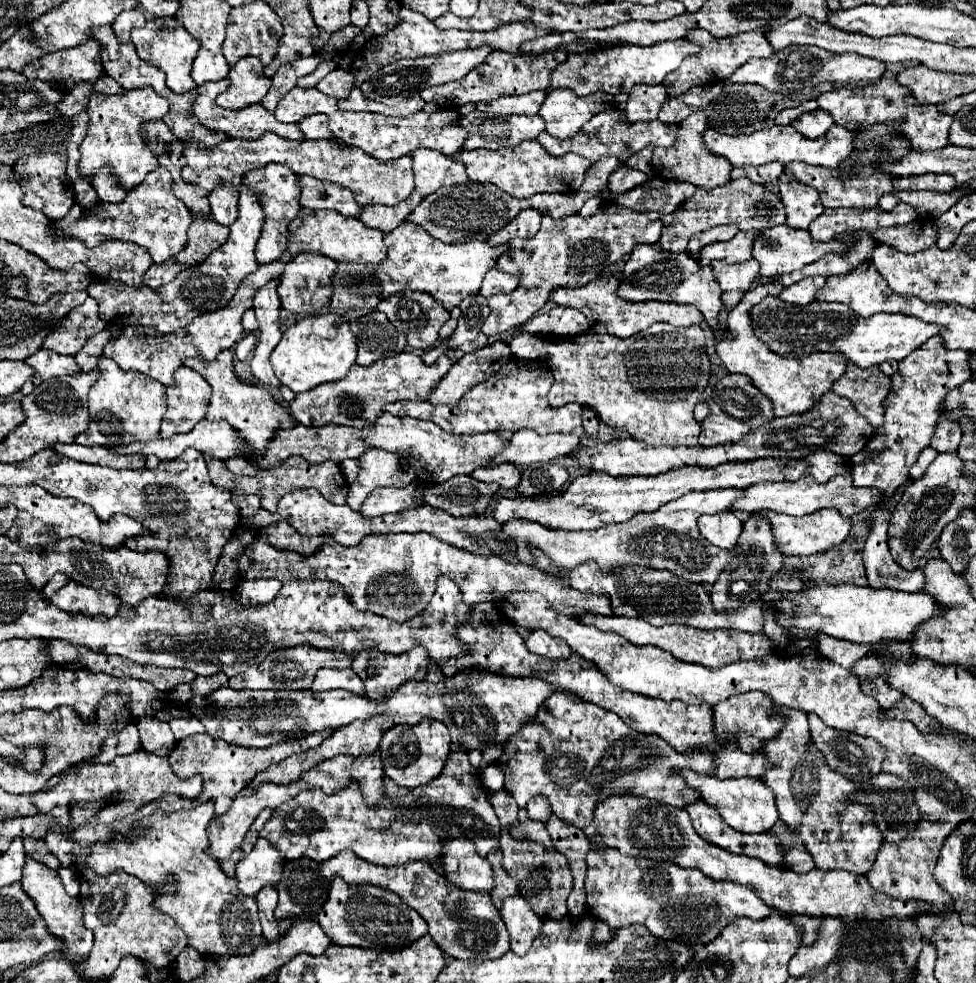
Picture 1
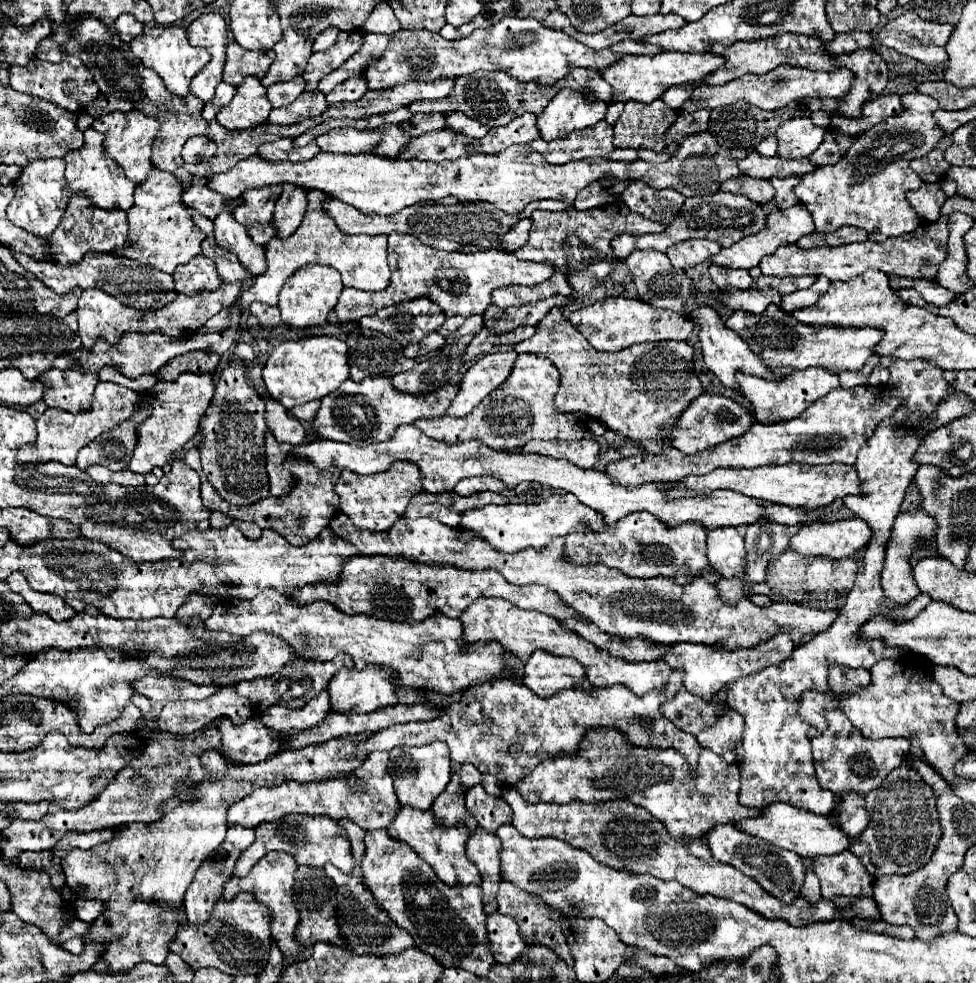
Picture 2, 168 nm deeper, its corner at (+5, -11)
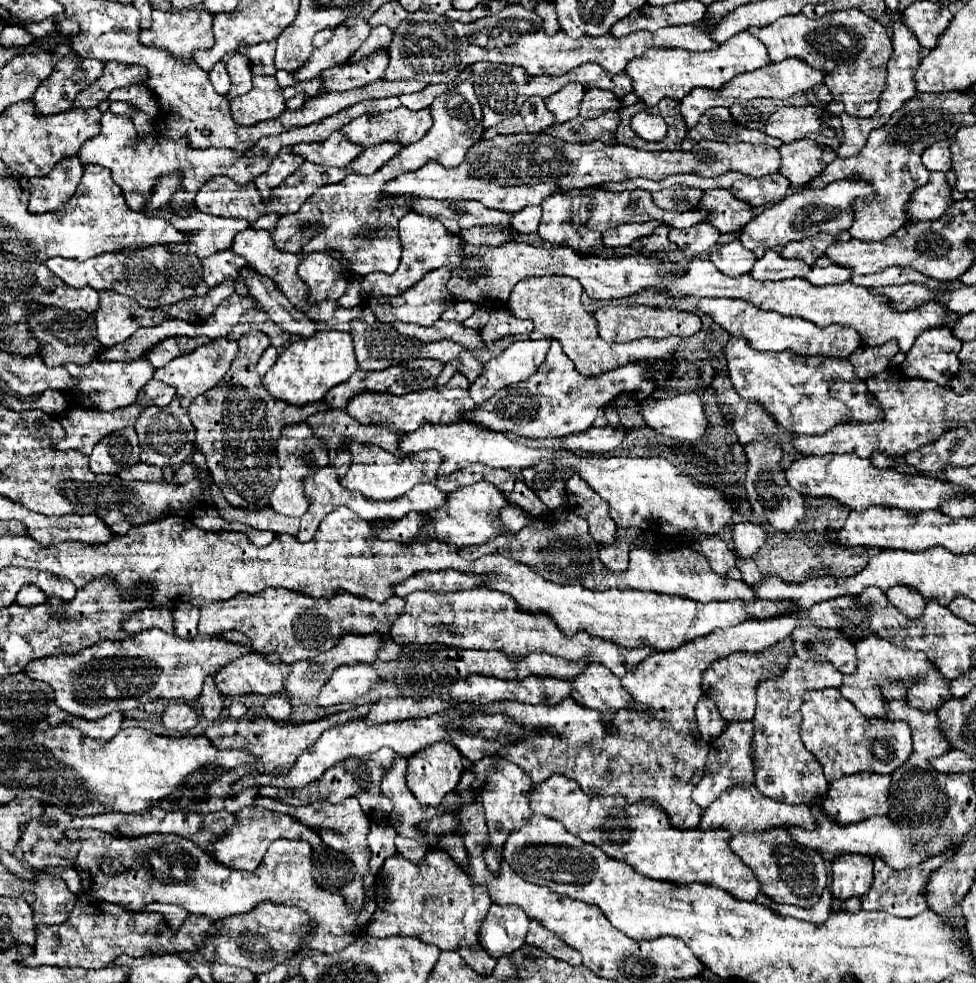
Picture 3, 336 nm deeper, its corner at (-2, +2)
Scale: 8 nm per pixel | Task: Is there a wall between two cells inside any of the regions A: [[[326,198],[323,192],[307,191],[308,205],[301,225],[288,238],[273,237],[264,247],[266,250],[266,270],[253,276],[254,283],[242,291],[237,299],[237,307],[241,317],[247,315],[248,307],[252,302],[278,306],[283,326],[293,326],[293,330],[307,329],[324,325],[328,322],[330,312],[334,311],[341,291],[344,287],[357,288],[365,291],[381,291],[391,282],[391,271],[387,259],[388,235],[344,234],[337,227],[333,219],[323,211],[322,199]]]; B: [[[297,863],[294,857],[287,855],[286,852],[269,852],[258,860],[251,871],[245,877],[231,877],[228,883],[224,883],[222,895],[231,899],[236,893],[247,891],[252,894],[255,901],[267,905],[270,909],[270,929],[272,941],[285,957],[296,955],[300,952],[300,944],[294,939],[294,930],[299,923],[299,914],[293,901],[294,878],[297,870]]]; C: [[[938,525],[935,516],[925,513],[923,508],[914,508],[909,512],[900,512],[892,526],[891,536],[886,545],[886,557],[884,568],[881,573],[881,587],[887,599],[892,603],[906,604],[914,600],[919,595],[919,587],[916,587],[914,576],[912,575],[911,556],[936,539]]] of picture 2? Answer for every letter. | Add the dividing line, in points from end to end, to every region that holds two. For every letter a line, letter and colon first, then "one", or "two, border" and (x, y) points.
A: two, border (343, 287), (340, 273), (331, 265), (303, 264), (280, 287), (277, 305)
B: one
C: one

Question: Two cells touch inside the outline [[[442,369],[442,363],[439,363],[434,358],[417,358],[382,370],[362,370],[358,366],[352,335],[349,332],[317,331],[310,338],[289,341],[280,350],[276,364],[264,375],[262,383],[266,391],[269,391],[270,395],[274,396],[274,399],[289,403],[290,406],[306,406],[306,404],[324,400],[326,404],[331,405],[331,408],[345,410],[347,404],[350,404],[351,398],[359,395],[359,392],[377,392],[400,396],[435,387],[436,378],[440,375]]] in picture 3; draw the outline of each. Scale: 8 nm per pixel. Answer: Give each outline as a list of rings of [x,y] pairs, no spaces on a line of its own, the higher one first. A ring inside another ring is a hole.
[[[317,331],[307,339],[289,341],[280,352],[276,364],[262,378],[266,391],[274,399],[290,406],[306,406],[322,402],[332,387],[345,383],[359,368],[352,335],[342,331]]]
[[[434,358],[412,359],[382,370],[366,371],[358,368],[345,383],[340,383],[340,385],[328,390],[324,401],[326,404],[330,404],[331,408],[345,410],[347,404],[350,404],[351,398],[359,395],[359,392],[377,392],[400,396],[425,391],[426,388],[435,387],[436,378],[440,375],[442,369],[442,363]]]

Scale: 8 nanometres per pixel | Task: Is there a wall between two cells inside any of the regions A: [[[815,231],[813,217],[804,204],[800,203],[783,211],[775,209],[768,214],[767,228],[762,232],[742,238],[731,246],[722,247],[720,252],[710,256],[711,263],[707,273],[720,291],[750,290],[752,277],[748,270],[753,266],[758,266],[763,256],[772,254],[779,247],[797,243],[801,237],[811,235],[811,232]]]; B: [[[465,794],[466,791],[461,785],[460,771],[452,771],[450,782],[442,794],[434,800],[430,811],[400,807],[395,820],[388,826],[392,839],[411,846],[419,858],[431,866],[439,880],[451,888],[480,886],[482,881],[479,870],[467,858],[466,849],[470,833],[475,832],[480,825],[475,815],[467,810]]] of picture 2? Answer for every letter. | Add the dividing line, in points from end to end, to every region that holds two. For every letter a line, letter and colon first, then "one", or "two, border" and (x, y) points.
A: two, border (710, 265), (715, 263), (726, 267), (747, 270)
B: two, border (430, 810), (436, 822), (446, 826), (461, 824), (470, 832)

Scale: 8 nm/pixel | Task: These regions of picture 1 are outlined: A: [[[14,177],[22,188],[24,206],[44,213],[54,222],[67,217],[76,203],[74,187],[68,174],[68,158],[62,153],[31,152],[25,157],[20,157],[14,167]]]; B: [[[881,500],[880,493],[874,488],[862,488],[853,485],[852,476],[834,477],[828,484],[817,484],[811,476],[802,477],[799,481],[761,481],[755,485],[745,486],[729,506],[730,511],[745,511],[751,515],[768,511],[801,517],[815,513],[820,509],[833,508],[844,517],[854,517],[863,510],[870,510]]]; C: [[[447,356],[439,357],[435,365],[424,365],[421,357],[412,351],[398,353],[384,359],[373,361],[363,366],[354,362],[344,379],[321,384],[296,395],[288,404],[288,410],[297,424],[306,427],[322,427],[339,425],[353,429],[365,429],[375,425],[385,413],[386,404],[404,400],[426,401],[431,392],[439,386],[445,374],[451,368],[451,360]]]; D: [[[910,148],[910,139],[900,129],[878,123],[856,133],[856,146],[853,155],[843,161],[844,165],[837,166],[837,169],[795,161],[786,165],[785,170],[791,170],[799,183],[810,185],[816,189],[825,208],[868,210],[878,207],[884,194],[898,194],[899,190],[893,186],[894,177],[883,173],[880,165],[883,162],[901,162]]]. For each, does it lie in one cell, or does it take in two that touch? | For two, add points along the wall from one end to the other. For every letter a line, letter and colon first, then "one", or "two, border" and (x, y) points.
A: one
B: one
C: one
D: one

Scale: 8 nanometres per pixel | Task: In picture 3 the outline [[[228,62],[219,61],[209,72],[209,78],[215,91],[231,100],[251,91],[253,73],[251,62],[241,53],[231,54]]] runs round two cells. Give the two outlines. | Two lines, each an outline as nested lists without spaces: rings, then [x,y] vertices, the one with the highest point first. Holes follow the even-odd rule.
[[[241,53],[231,54],[231,56],[225,63],[228,76],[231,79],[230,92],[226,95],[228,100],[248,93],[253,87],[250,59],[246,55],[241,55]]]
[[[223,60],[214,64],[213,69],[209,72],[209,78],[218,94],[226,96],[230,92],[231,79]]]

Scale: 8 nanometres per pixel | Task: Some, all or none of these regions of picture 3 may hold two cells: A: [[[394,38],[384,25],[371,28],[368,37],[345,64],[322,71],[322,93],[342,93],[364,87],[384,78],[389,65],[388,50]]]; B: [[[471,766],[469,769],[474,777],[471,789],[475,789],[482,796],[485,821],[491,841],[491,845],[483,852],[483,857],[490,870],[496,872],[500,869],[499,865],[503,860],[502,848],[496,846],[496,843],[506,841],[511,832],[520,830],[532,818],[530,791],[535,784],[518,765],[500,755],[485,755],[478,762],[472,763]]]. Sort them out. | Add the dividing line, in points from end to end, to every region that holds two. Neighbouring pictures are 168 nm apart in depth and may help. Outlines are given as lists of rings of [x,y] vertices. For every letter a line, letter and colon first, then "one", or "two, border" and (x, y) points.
A: two, border (385, 49), (374, 50), (353, 63), (346, 63)
B: one

